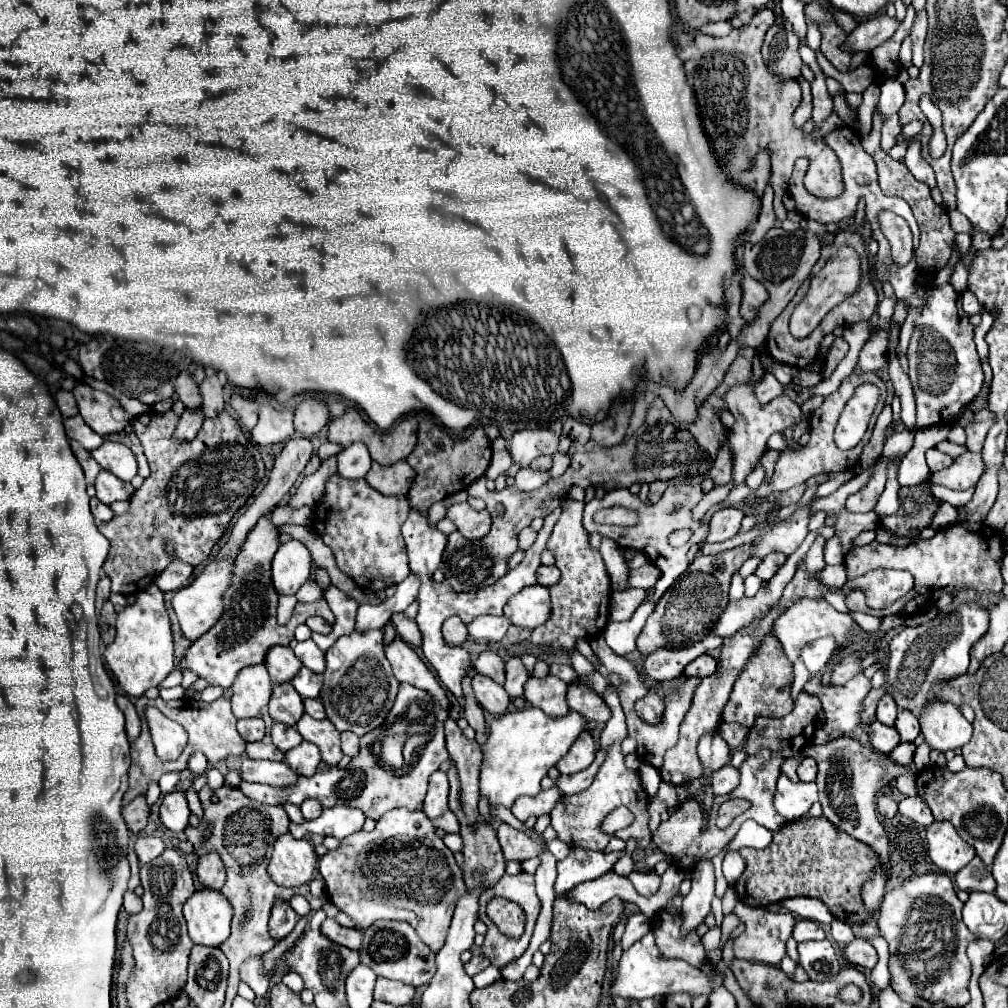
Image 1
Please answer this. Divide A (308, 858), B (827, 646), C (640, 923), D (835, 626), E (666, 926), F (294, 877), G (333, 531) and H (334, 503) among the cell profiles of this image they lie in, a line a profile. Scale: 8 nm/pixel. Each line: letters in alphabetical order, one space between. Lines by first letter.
A F
B
C
D
E
G H

